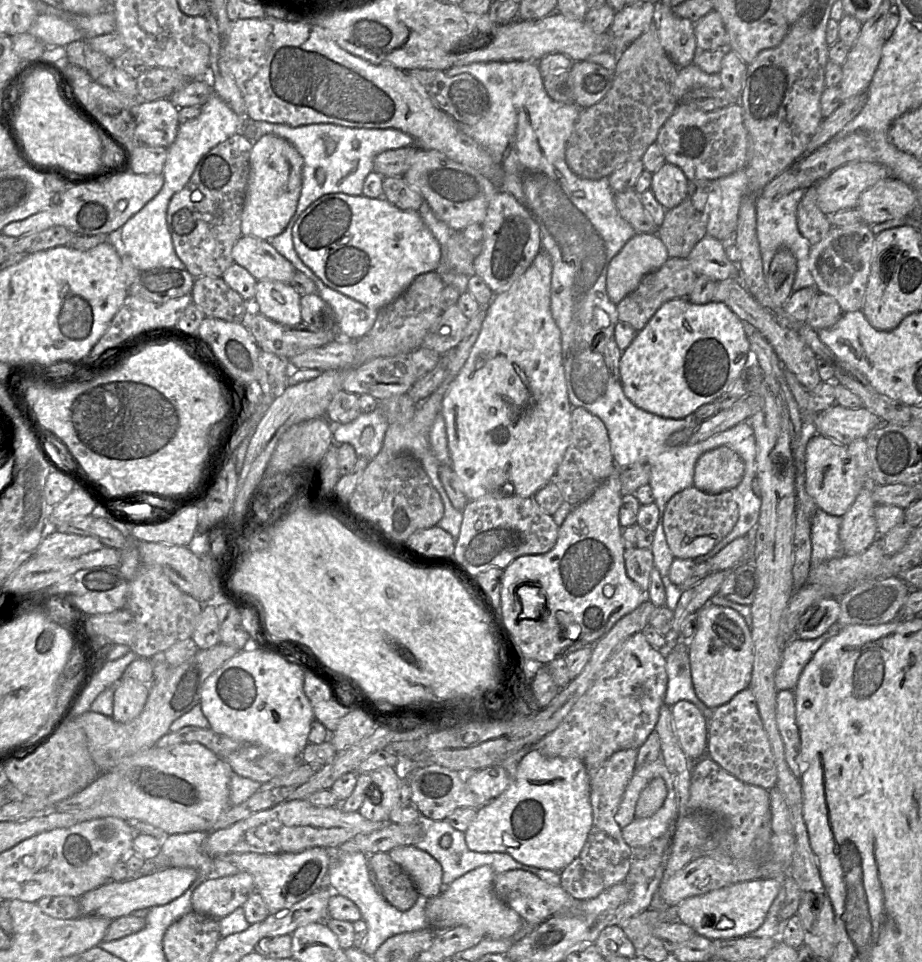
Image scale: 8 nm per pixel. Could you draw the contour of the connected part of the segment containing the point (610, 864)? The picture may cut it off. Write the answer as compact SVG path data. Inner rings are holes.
M636 748L621 749L591 774L592 826L579 855L560 872L560 886L571 899L594 898L612 885L623 882L630 870L633 849L624 841L615 815L625 788L634 774L637 753Z

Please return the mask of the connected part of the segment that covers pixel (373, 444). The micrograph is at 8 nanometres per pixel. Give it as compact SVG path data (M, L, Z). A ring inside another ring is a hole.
M379 408L361 413L347 424L333 425L333 442L352 445L358 457L374 459L382 449L389 423Z

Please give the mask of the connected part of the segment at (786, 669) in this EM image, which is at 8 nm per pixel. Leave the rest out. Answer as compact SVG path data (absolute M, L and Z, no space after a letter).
M834 629L813 640L793 638L784 646L775 673L775 687L778 691L794 691L806 664L833 633Z

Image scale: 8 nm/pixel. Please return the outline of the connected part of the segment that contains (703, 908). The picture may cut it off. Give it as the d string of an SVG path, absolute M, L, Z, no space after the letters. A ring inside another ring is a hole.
M755 879L688 897L675 907L676 919L691 927L696 934L710 940L741 938L754 932L764 923L781 887L781 879Z

